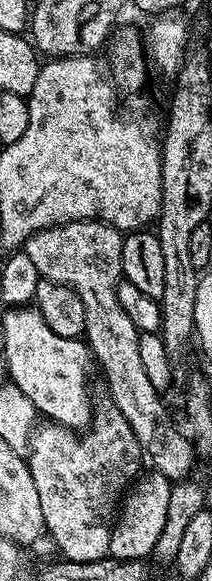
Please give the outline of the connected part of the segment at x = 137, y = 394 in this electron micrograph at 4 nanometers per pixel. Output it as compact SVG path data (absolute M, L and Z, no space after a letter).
M73 220L45 228L43 232L32 234L25 242L24 250L32 258L39 277L51 280L60 286L68 286L80 294L84 302L84 339L90 346L91 357L102 367L106 384L110 390L109 399L128 418L136 442L140 442L143 457L155 472L167 476L172 482L185 480L194 468L196 449L191 437L181 432L170 421L160 397L160 389L152 386L144 362L140 358L140 335L132 319L117 301L118 284L124 280L122 274L123 233L99 220Z

